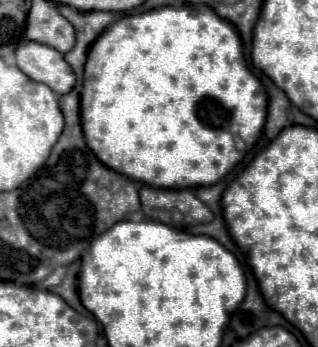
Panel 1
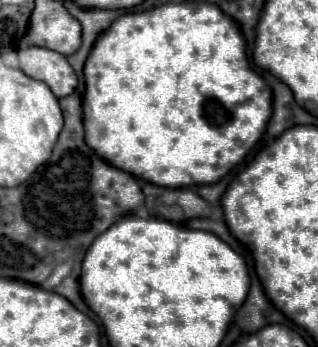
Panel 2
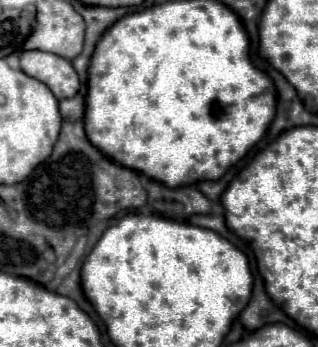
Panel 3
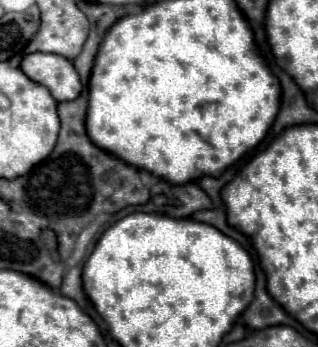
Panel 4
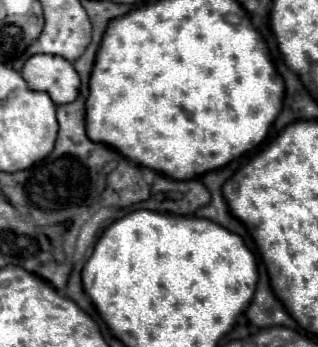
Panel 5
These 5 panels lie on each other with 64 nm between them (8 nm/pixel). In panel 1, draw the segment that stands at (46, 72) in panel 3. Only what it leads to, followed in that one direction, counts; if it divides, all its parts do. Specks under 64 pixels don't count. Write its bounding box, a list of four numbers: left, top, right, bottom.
[16,42,76,96]

